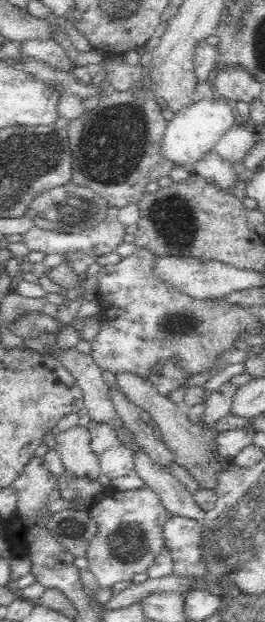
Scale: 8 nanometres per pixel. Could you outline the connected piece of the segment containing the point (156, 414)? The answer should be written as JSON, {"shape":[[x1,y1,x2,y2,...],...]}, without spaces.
{"shape":[[117,372,115,376,117,387,121,390,121,393,131,403,143,409,144,412,149,412,152,418,151,424,162,432,162,441,169,447,169,451,173,455,173,461,183,466,195,480,198,480,201,489,213,489,213,486,217,484,215,480,217,480,221,468,229,466,231,461,233,461,233,459,221,457,220,462,212,467,207,463,209,444,211,444,211,440,213,440,217,432,205,433,199,427,199,424,193,425,189,423,187,419,188,413,185,408,179,404,174,404,165,396,158,394,155,387,147,381,146,377,139,376,134,372]]}

